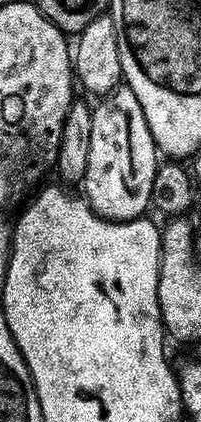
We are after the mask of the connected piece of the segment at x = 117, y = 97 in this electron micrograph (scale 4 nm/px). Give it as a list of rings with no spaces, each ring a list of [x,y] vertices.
[[[117,87],[97,103],[99,105],[93,106],[92,140],[88,142],[88,171],[81,179],[80,189],[83,189],[81,192],[90,208],[95,209],[104,219],[131,221],[143,216],[151,208],[152,179],[156,179],[160,150],[152,139],[152,131],[148,131],[148,119],[144,119],[140,99],[136,99],[136,95],[130,89]]]

